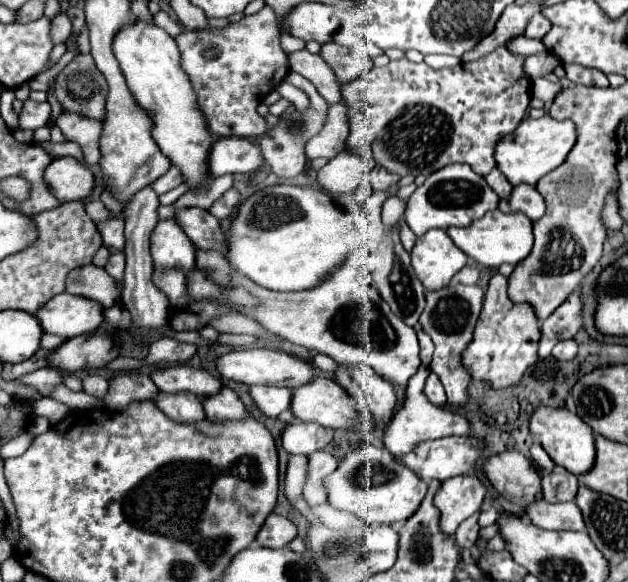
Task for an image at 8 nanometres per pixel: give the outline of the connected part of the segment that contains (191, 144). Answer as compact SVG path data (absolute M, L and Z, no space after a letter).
M137 21L129 23L129 27L125 27L121 35L117 35L117 39L113 41L113 51L127 79L129 91L153 121L151 131L155 143L169 157L171 165L181 171L183 183L189 187L189 191L201 189L211 177L207 161L213 147L213 135L209 131L205 115L197 105L193 85L181 69L181 55L175 39L157 25Z

